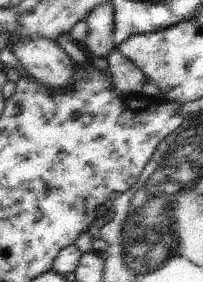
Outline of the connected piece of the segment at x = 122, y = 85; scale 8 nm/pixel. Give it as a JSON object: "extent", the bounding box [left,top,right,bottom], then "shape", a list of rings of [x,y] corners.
{"extent":[109,49,149,96],"shape":[[[117,49],[109,56],[109,72],[116,87],[126,96],[142,94],[144,85],[149,82],[144,71],[140,70],[124,53]]]}

